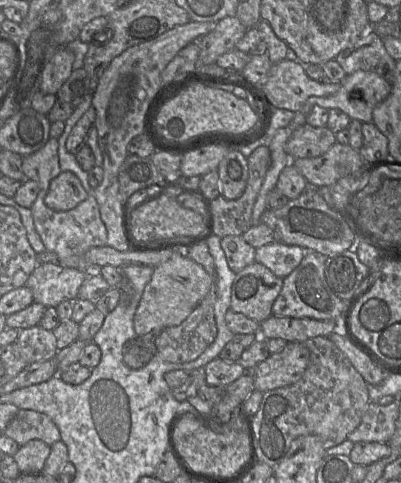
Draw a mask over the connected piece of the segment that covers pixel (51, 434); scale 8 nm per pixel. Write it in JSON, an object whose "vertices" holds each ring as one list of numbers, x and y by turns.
{"vertices":[[19,409,3,434,19,446,31,440,41,440,49,446,61,441,58,427,47,415,26,409]]}

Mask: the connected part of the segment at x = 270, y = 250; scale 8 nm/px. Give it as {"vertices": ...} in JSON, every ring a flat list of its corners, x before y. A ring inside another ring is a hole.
{"vertices":[[274,242,255,249,255,262,268,268,277,277,284,279,300,264,305,252,299,246]]}

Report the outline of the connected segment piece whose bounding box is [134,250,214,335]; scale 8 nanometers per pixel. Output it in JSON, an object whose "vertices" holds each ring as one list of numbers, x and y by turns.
{"vertices":[[183,250,181,252,174,251,173,255,167,261,158,265,154,269,150,281,147,283,147,285,144,288,143,294,141,296,137,310,134,315,134,329,135,329,136,334,137,335,158,334,161,331,160,329,163,327,163,325,168,324,168,323,178,323,178,321,183,319,187,315,187,313,190,311,190,309,192,309,192,305,194,303,196,303,203,295,206,296,208,294,208,292,210,291,210,289,213,285,213,282,214,282,214,278,211,275,209,275,202,266,197,264,192,259,190,259,186,255,185,250]]}

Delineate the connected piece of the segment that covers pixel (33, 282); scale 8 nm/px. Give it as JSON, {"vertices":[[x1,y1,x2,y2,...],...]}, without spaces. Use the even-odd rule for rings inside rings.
{"vertices":[[39,263,26,286,31,290,34,302,46,308,56,308,65,300,75,300,86,278,87,272,76,268,58,263]]}

